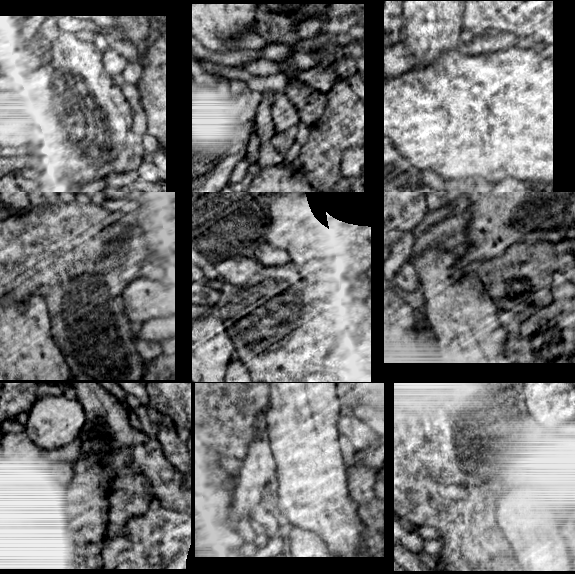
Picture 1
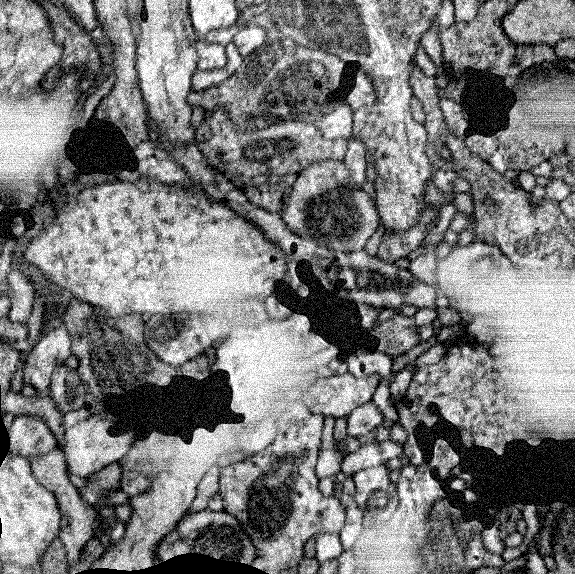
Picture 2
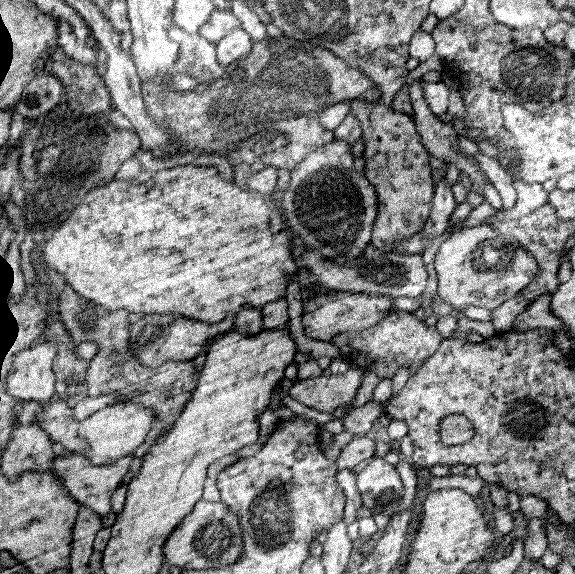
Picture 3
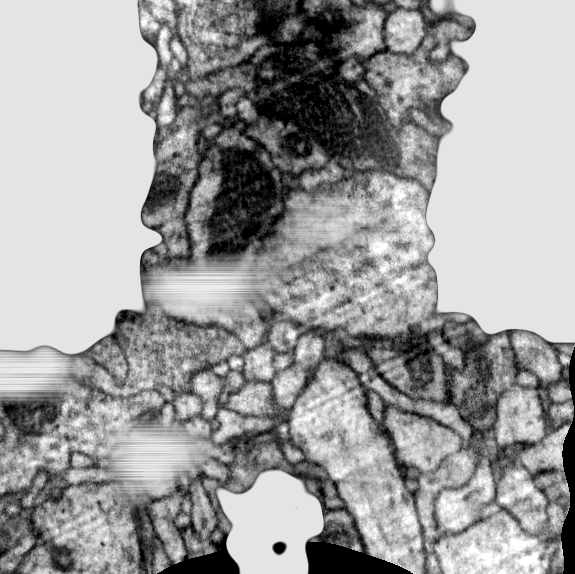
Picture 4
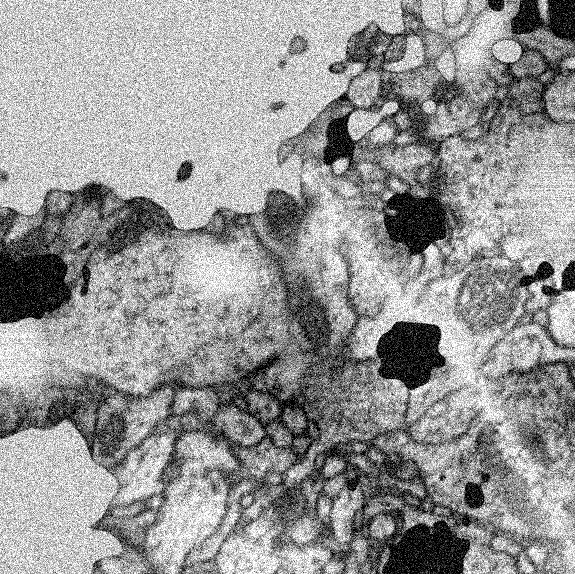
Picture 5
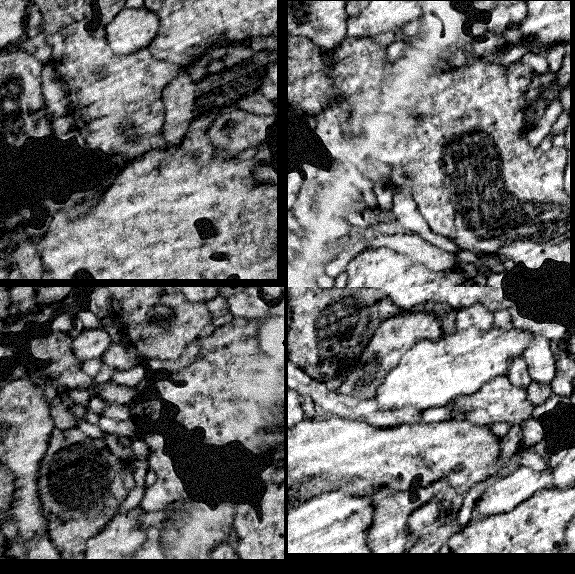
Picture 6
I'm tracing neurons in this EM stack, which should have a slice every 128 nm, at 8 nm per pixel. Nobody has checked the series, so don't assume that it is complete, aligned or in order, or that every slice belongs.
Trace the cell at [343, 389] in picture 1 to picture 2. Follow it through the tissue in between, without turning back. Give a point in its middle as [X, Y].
[289, 147]

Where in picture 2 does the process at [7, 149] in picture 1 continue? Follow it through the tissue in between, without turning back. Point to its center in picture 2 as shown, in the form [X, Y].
[377, 497]

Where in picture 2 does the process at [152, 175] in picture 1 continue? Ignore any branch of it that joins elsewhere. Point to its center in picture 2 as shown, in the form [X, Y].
[209, 485]

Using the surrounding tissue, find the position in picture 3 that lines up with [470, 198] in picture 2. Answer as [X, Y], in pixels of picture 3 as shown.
[462, 187]

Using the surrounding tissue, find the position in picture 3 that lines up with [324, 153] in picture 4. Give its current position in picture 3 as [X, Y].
[257, 144]

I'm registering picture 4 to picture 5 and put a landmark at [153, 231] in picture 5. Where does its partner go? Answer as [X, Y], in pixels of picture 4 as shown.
[374, 177]

